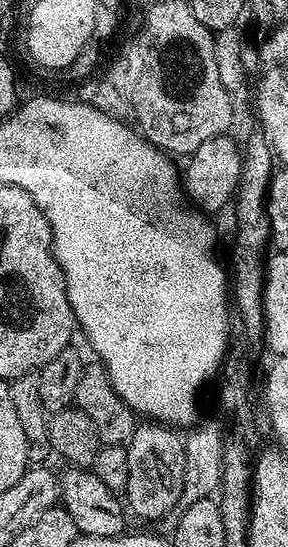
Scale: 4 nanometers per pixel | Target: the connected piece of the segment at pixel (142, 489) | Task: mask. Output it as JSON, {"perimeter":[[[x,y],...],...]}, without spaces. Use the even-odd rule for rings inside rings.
{"perimeter":[[[156,421],[142,422],[127,444],[127,485],[123,492],[128,510],[141,519],[161,519],[176,508],[183,493],[185,444],[174,428]]]}

